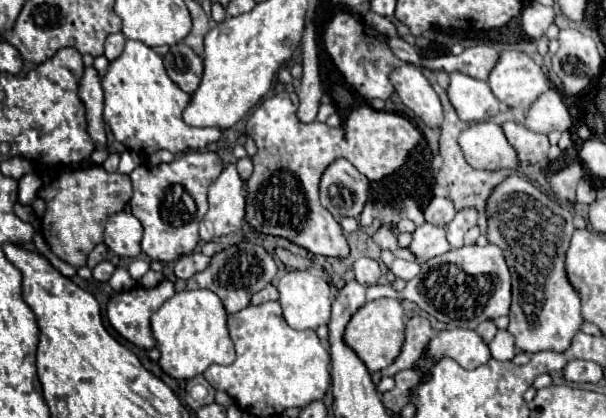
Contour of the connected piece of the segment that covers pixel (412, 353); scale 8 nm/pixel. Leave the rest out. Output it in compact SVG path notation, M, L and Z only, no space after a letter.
M412 317L406 323L406 337L404 337L404 345L402 345L400 355L396 357L396 361L390 367L372 373L374 385L378 385L378 381L382 377L394 377L398 371L410 369L420 359L422 349L424 349L424 345L428 345L430 339L432 339L432 327L430 327L428 319L424 319L424 317Z

